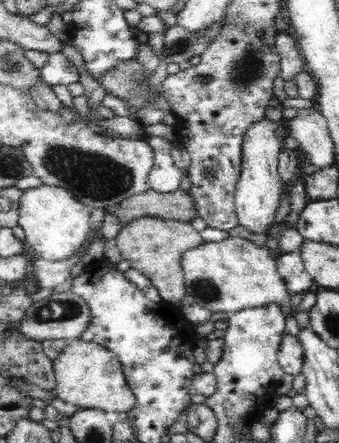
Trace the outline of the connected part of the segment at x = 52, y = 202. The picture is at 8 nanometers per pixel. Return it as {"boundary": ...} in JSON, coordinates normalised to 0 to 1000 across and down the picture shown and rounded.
{"boundary":[[[124,415],[68,433],[53,506],[71,519],[74,542],[121,582],[174,589],[215,578],[257,546],[274,517],[274,503],[263,499],[274,474],[195,424]]]}

